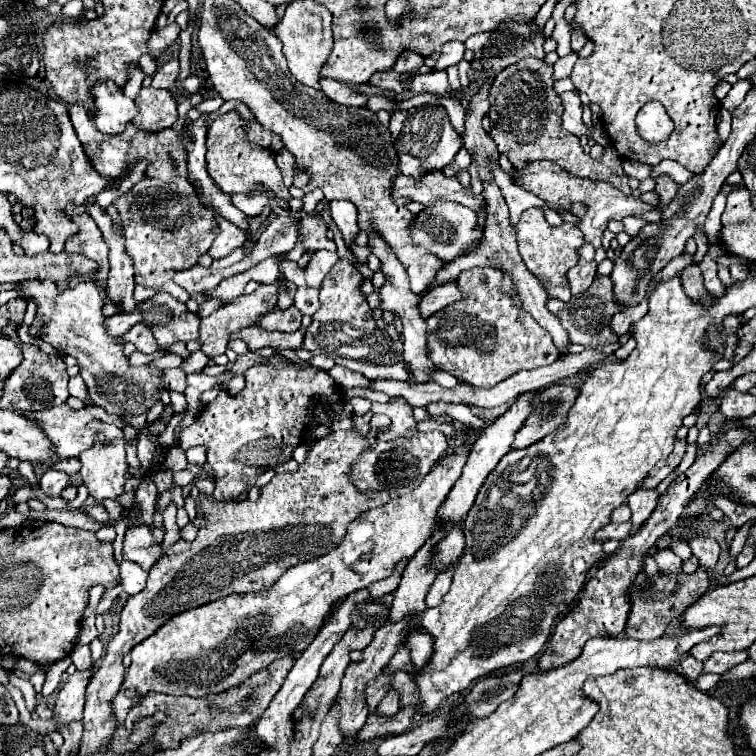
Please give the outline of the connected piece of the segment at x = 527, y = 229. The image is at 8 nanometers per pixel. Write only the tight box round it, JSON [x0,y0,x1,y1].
[516,208,580,300]

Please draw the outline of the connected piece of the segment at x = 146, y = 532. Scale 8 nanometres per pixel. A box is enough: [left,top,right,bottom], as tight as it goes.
[122,526,162,570]

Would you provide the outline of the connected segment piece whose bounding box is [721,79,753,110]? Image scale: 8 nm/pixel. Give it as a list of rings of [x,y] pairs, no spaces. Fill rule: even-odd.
[[[751,79],[740,80],[732,86],[727,96],[721,101],[721,105],[726,110],[734,110],[740,105],[748,91],[752,88],[753,83]]]

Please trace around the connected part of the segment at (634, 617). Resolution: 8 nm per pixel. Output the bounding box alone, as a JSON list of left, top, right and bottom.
[624,566,710,640]

